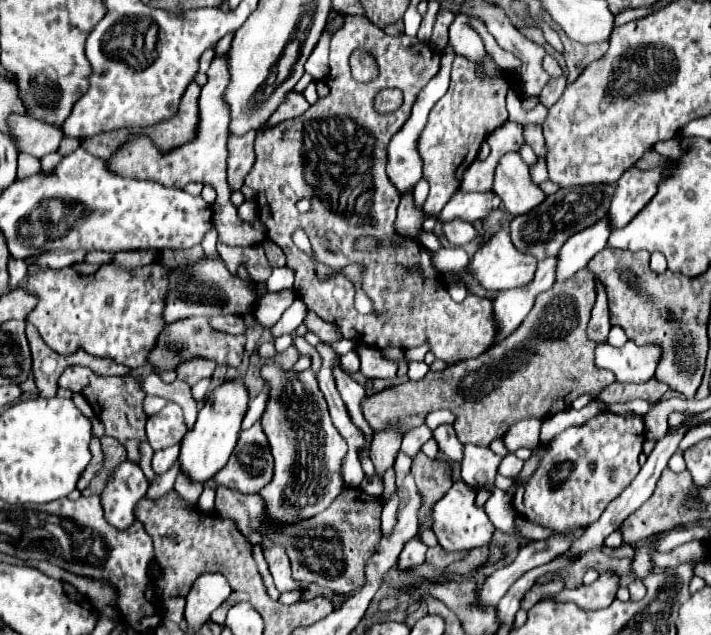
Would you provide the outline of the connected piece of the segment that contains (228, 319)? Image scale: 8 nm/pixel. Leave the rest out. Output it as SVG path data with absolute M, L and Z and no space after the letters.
M226 314L222 318L210 318L210 324L216 326L218 330L224 330L224 332L244 332L246 330L244 318L238 318L232 314Z

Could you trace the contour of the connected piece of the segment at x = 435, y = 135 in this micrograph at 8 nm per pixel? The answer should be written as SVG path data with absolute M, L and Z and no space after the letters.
M490 54L480 60L484 60L484 78L478 76L478 62L470 62L464 56L454 58L450 88L444 98L438 100L436 106L430 110L428 124L418 142L418 152L424 160L424 180L430 184L428 200L424 204L426 214L440 212L448 204L448 200L460 188L464 170L476 160L482 142L508 118L504 102L508 90L506 78L502 70L498 70Z

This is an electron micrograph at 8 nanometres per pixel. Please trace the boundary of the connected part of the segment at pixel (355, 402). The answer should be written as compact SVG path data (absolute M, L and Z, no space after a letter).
M338 366L334 368L332 374L334 374L334 380L336 380L336 388L338 388L342 400L346 402L346 408L348 408L354 424L356 424L360 430L364 430L366 440L368 440L368 444L370 444L370 440L372 440L372 430L370 430L370 426L366 426L366 420L362 418L362 412L360 412L360 402L362 402L362 398L366 396L366 390L364 390L356 380L352 380L346 372L342 372L342 368L338 368Z

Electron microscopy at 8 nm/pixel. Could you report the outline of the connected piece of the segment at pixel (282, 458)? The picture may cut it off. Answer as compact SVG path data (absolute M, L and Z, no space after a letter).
M270 362L260 368L260 376L268 388L268 406L260 418L274 456L274 478L262 488L266 514L272 524L306 520L326 510L344 488L342 460L348 452L344 438L330 422L326 400L318 388L312 370L292 372Z

